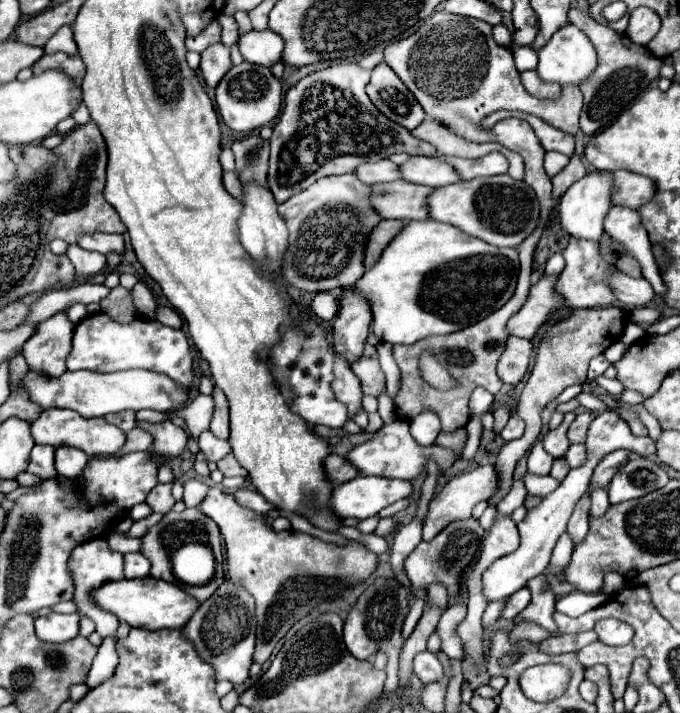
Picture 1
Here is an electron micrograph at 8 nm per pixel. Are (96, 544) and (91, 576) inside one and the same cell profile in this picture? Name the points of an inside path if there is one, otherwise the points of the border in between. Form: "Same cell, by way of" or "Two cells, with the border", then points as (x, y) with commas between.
Same cell, by way of (95, 571)

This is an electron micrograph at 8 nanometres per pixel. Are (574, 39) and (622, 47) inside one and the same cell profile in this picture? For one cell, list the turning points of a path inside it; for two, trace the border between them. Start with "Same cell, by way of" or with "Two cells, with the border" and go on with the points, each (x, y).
Two cells, with the border (569, 23), (574, 24), (574, 26), (577, 26), (584, 32), (597, 52), (598, 65), (596, 71), (580, 87)

